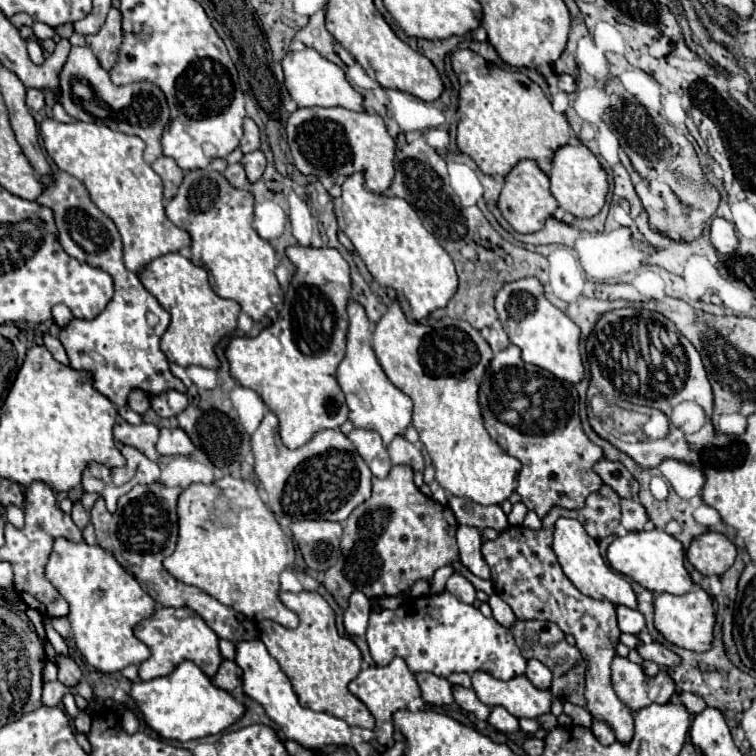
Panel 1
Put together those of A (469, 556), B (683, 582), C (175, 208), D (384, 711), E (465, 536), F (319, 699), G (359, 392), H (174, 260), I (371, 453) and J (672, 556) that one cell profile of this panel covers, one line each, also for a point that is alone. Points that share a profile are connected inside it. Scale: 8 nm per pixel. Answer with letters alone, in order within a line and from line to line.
A E
B J
C
D
F
G
H
I

